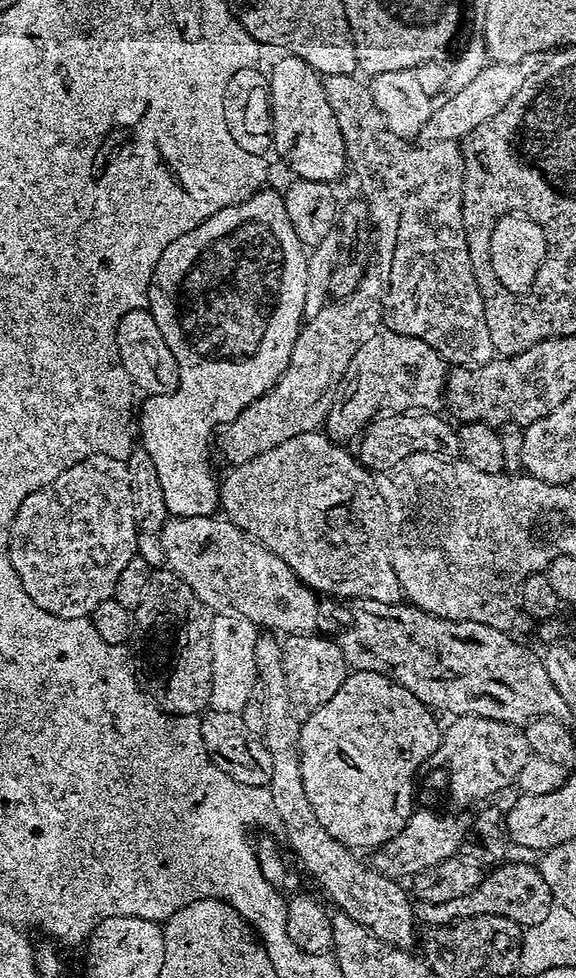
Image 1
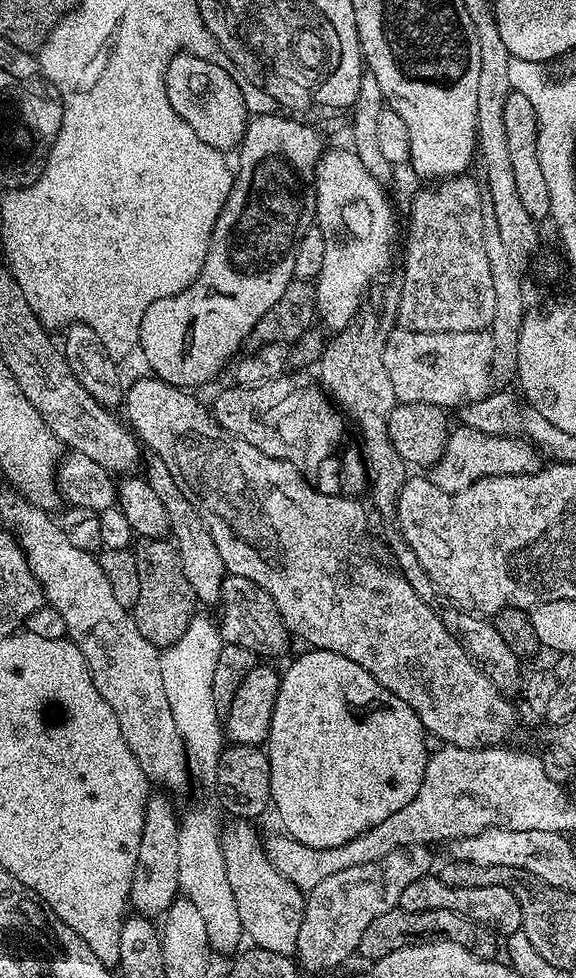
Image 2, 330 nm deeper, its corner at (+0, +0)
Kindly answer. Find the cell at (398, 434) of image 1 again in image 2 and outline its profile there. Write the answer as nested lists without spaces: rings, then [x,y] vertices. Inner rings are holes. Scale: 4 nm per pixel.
[[[285,374],[277,380],[253,388],[231,386],[225,392],[218,393],[216,401],[211,401],[212,417],[228,435],[250,442],[250,446],[262,450],[262,454],[270,454],[270,458],[290,461],[316,491],[327,496],[359,497],[359,492],[363,488],[365,491],[370,481],[359,451],[339,452],[340,439],[344,436],[344,424],[346,425],[345,417],[315,379],[312,381],[304,376],[290,376]]]

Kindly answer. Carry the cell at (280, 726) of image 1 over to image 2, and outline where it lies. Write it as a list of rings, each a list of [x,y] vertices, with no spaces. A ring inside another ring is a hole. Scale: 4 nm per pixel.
[[[149,455],[143,461],[142,475],[147,480],[150,490],[154,490],[154,494],[158,494],[162,506],[166,506],[168,530],[176,545],[176,553],[180,556],[182,570],[186,574],[186,582],[190,582],[196,599],[201,605],[215,605],[220,599],[222,582],[226,573],[222,558],[218,555],[218,546],[214,546],[214,538],[210,538],[210,530],[206,530],[206,522],[202,522],[198,510],[194,510],[194,506],[186,498],[186,494],[182,494],[178,482],[174,482],[174,474],[170,474],[170,470],[166,470],[166,462],[162,462],[162,458]]]

